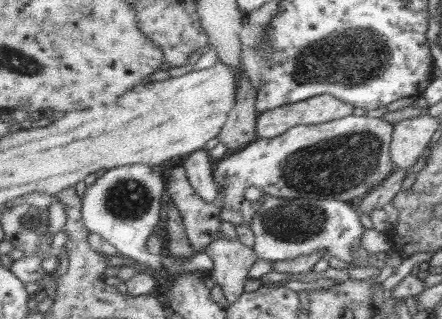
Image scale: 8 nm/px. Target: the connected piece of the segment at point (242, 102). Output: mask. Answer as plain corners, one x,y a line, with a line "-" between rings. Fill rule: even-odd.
241,73
241,77
237,79
237,103
226,116
226,122
217,136
223,145
227,145
229,152
243,149
256,140
258,113
255,102
253,83
249,83
249,79
245,79

